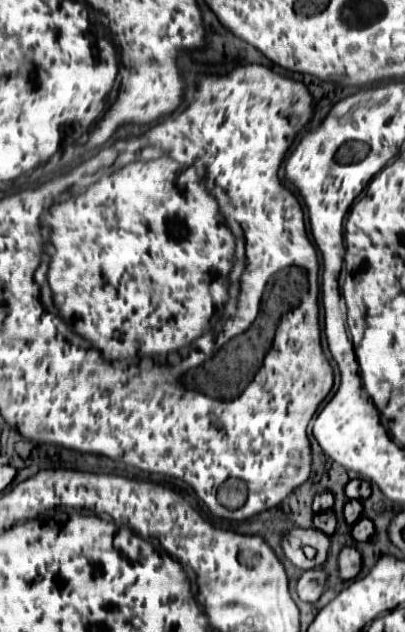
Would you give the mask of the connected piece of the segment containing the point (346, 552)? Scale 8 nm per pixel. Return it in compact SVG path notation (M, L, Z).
M344 547L338 555L338 573L340 573L340 579L348 581L348 579L354 579L358 575L362 567L362 557L360 557L360 551L354 549L354 547Z

